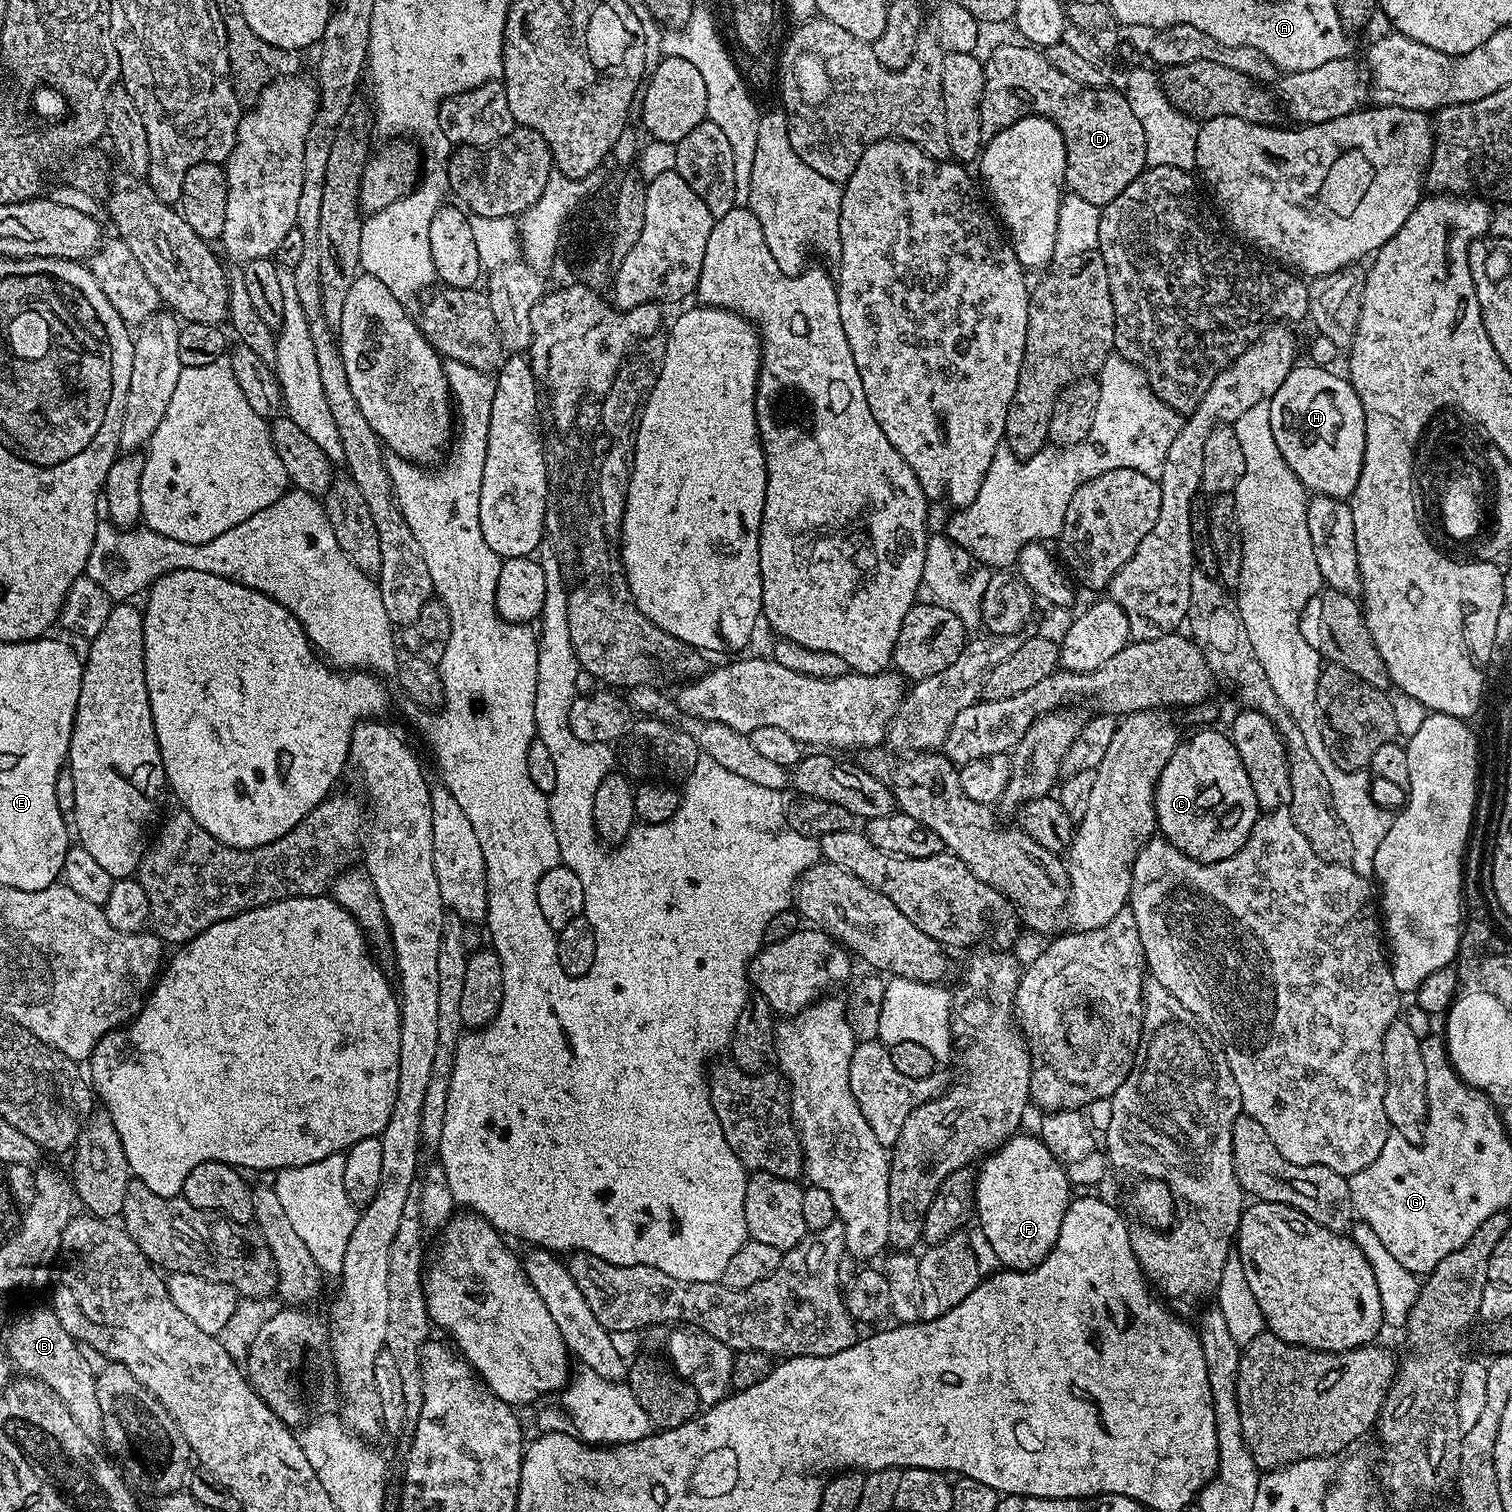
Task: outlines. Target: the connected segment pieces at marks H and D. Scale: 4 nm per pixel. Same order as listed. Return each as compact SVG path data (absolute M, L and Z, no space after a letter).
M1307 362L1293 366L1285 381L1267 401L1266 409L1270 414L1270 430L1274 430L1274 442L1286 458L1286 466L1304 483L1309 493L1318 496L1333 496L1335 500L1347 501L1352 495L1354 486L1358 486L1358 474L1362 474L1362 454L1366 444L1366 422L1362 402L1358 394L1343 375L1327 372L1327 367Z
M1027 43L1000 44L984 65L984 89L980 103L980 129L985 138L997 136L1004 128L1009 128L1014 122L1021 120L1026 114L1030 116L1045 116L1054 126L1060 128L1060 133L1066 146L1066 170L1064 183L1067 191L1074 196L1086 198L1096 208L1114 202L1130 182L1134 182L1144 172L1148 159L1146 158L1146 134L1142 130L1142 122L1134 114L1127 95L1123 91L1115 92L1111 86L1091 88L1082 82L1074 82L1074 78L1066 78L1062 70L1050 66L1047 55Z

